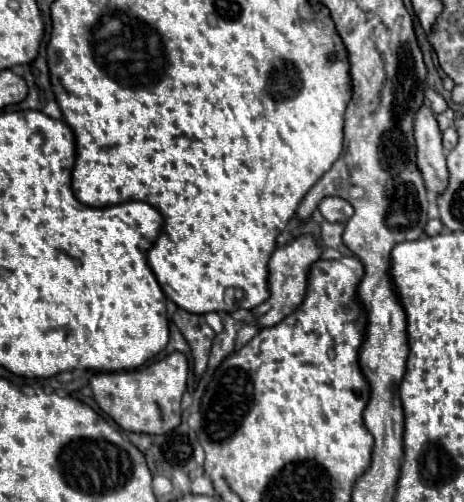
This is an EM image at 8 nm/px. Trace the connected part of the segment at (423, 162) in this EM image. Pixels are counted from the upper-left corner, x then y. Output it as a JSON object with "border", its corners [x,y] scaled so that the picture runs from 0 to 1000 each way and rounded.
{"border":[[[909,211],[897,227],[897,331],[909,347],[922,386],[948,390],[966,371],[966,339],[953,295],[953,263],[944,259],[940,231]]]}

